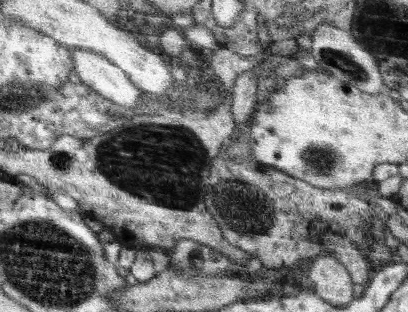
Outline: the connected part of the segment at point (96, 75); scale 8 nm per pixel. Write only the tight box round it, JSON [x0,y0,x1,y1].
[71,48,144,108]

